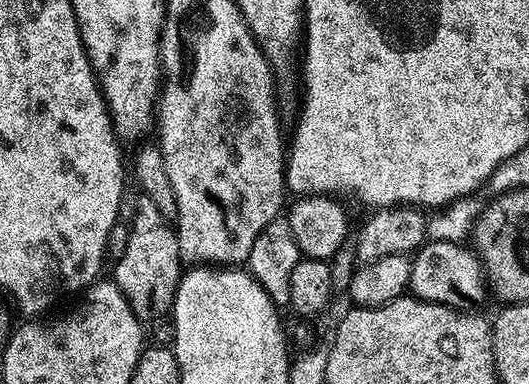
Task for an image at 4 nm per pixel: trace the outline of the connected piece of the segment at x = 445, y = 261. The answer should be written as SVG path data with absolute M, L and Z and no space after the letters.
M433 238L422 244L412 257L409 266L408 291L419 300L465 310L473 306L469 304L483 303L485 292L487 296L485 269L472 247L462 246L451 240Z

